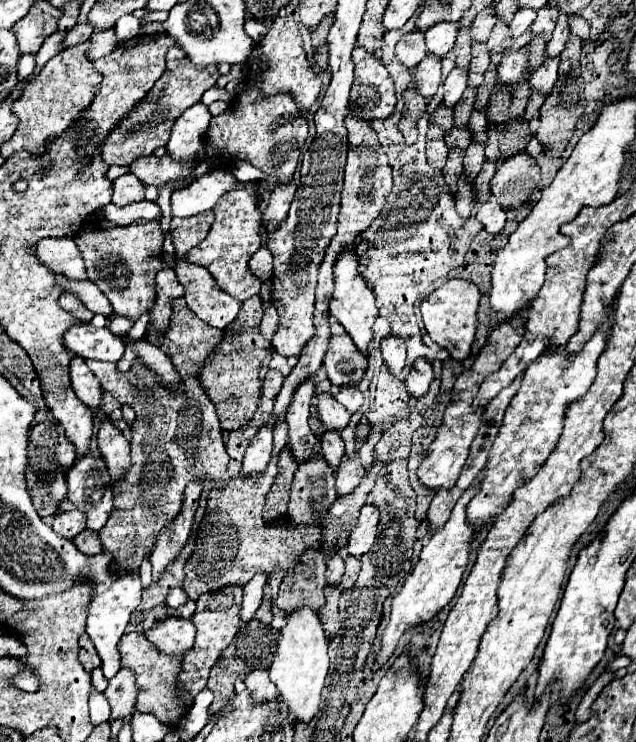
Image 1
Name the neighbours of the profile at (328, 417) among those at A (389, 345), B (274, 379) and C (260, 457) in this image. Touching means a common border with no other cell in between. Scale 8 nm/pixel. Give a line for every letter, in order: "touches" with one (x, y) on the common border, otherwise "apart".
A: apart
B: apart
C: apart

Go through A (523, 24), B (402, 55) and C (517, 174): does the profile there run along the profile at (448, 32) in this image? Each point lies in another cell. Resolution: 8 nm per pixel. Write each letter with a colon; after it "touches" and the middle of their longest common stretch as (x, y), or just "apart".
A: apart
B: touches (425, 44)
C: apart

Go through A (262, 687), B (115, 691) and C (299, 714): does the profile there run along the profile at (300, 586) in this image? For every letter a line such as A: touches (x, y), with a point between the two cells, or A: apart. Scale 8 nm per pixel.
A: apart
B: apart
C: touches (301, 608)

